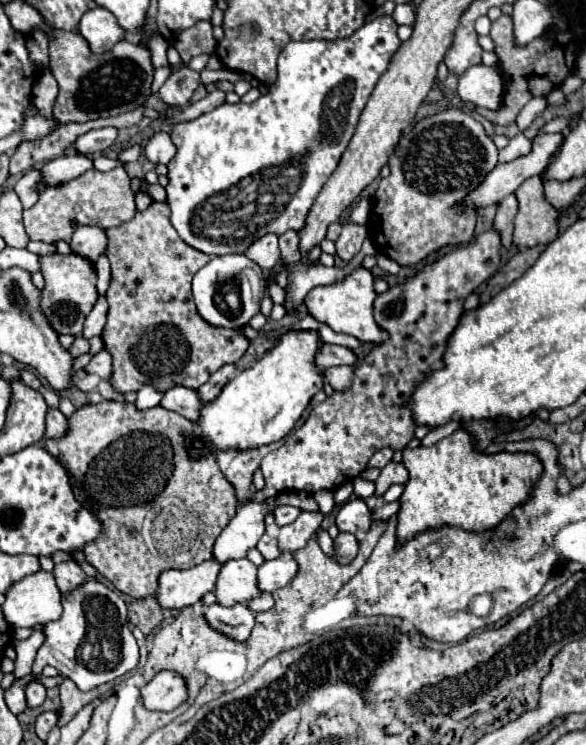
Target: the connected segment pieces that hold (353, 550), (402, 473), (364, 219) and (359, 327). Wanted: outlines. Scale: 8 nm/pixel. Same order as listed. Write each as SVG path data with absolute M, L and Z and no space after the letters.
M339 534L335 538L335 560L339 564L351 564L357 556L357 538L353 534Z
M389 462L389 464L381 470L381 476L377 478L377 496L381 496L391 484L405 484L407 480L409 480L407 468L405 468L403 464Z
M361 198L359 204L351 210L351 214L345 220L357 222L357 224L367 224L369 222L369 212L371 212L371 202L365 200L365 198Z
M355 268L343 282L337 282L335 286L321 286L321 288L313 288L307 296L305 296L305 304L309 308L309 314L327 324L329 328L333 328L335 332L343 332L343 334L353 334L363 342L369 344L381 344L389 338L387 330L383 330L381 326L377 326L375 318L373 318L373 302L377 298L375 292L375 278L369 270L365 268Z

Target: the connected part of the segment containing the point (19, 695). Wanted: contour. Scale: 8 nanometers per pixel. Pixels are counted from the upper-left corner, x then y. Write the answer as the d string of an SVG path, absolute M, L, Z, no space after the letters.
M25 676L25 678L19 678L13 682L13 686L9 690L5 690L5 702L7 702L7 708L17 716L21 714L27 704L25 704L25 686L31 682L31 676Z

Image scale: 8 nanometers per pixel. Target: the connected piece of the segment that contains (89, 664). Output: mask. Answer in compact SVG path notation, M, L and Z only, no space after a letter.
M87 580L79 590L71 590L67 594L63 594L63 614L61 614L59 620L53 620L53 622L45 624L45 636L47 636L47 640L37 650L37 654L41 650L51 652L47 664L57 668L69 680L73 680L77 684L77 688L83 690L83 692L95 690L95 688L127 674L139 662L139 646L137 646L135 636L131 634L131 628L129 628L127 606L113 590L109 590L99 580Z

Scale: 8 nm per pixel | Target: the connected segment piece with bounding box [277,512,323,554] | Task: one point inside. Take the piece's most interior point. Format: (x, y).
(294, 536)

